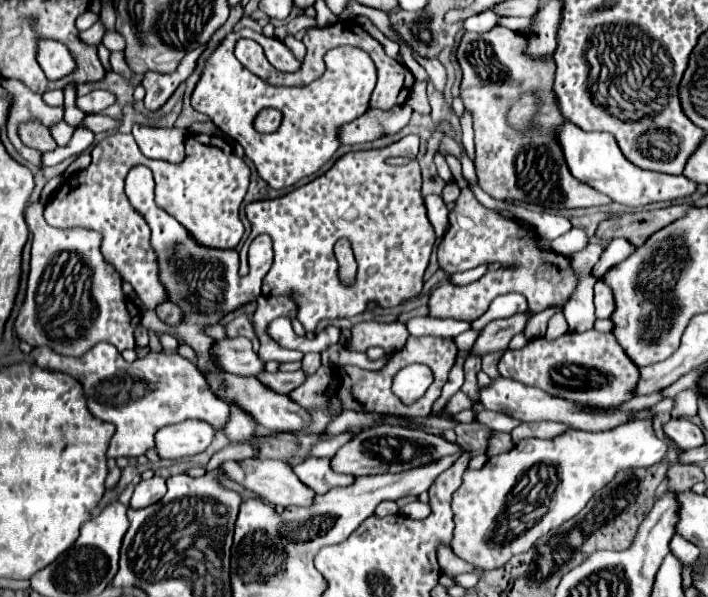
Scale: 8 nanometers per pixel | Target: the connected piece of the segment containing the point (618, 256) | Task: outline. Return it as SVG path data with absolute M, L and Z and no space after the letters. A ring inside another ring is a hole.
M616 237L616 239L612 239L612 241L608 243L606 251L600 255L600 261L598 261L598 263L594 265L594 269L592 269L594 277L600 277L610 265L622 263L622 261L628 259L634 251L636 251L636 247L634 247L628 239L624 239L624 237Z

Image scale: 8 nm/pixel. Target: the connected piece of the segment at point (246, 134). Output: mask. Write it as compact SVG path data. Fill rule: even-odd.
M242 29L242 31L234 31L230 35L226 35L226 39L220 43L220 47L210 55L210 59L206 61L206 67L204 67L204 73L192 93L192 107L204 115L208 115L216 127L220 131L226 131L228 137L232 137L234 141L238 141L244 151L246 151L246 157L254 161L254 165L258 167L258 175L272 187L272 189L286 189L290 185L294 185L296 181L300 181L302 177L308 177L312 173L316 173L338 149L338 139L336 139L336 129L348 121L354 121L356 117L360 117L362 113L366 113L368 109L368 99L370 99L370 93L376 85L376 67L372 63L372 59L368 57L368 53L364 53L362 49L354 49L354 47L336 47L332 51L328 51L324 55L324 61L326 61L326 71L320 79L312 81L310 85L306 87L274 87L274 85L268 85L266 81L262 81L260 77L256 77L254 73L250 73L246 67L240 65L240 61L234 57L234 45L238 39L242 37L250 37L254 39L256 43L262 45L264 53L266 53L266 59L280 71L296 71L296 59L294 55L290 53L290 49L280 43L278 39L274 37L264 37L262 33L256 33L256 31L250 31L250 29ZM264 107L274 107L274 109L280 109L284 119L282 119L282 125L278 127L278 131L274 133L258 133L254 127L252 127L252 121L254 117L258 115L260 109Z

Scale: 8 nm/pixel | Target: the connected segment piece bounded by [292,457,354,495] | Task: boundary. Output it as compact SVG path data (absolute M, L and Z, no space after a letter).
M312 457L306 459L304 463L294 465L294 473L298 475L298 479L308 485L310 489L314 489L318 495L328 493L332 487L346 487L354 481L354 475L342 475L332 471L332 457Z

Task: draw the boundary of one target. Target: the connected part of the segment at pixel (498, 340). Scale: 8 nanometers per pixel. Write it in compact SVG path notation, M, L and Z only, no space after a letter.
M516 313L516 315L506 317L506 319L490 321L490 323L480 331L476 343L474 343L472 349L470 349L470 355L484 357L484 355L488 355L488 353L496 353L496 351L508 349L510 339L512 339L516 333L522 333L522 329L524 329L524 325L526 325L526 319L528 319L528 313Z

